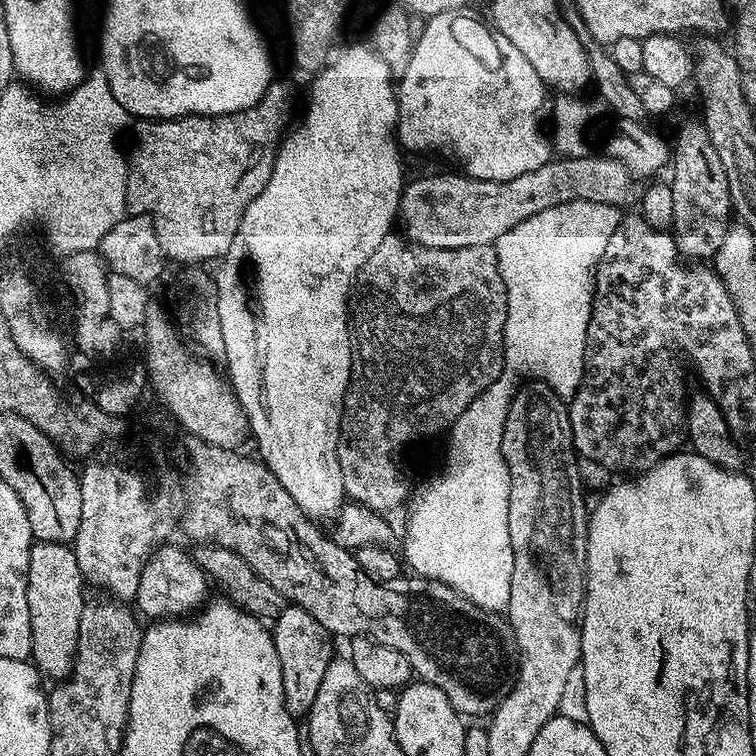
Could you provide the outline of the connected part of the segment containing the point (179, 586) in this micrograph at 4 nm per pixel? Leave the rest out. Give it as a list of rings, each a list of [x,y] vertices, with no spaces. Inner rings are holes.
[[[168,542],[157,548],[146,562],[134,604],[141,613],[144,611],[148,616],[156,616],[152,618],[184,618],[195,613],[205,603],[209,595],[208,588],[210,581],[195,559]]]

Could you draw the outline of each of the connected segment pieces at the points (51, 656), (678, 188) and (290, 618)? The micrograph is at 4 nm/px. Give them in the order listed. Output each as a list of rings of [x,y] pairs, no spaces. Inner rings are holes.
[[[48,541],[33,543],[26,582],[26,602],[30,602],[32,631],[30,660],[45,677],[60,678],[71,669],[72,660],[76,657],[78,622],[86,603],[84,586],[85,576],[80,573],[78,558],[68,544]]]
[[[699,119],[688,120],[677,130],[676,144],[674,140],[670,148],[671,168],[673,218],[670,228],[674,233],[676,250],[689,261],[707,261],[707,256],[708,259],[715,257],[718,246],[722,246],[734,213],[730,186],[726,186],[726,170],[722,170],[718,150],[714,150],[714,142],[710,142],[710,134]]]
[[[297,606],[281,607],[280,612],[274,617],[270,631],[274,650],[278,650],[278,662],[282,666],[282,690],[286,710],[297,718],[307,717],[314,706],[314,698],[318,698],[318,686],[322,686],[322,678],[326,674],[326,666],[334,659],[332,633],[306,610]]]

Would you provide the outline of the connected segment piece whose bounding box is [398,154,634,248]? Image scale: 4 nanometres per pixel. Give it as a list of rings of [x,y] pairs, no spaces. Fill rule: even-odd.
[[[581,154],[571,158],[553,158],[548,163],[538,166],[538,170],[529,170],[526,174],[518,174],[518,178],[510,178],[502,182],[494,182],[493,180],[479,180],[467,174],[459,174],[460,176],[420,176],[417,180],[409,179],[404,185],[404,192],[400,196],[400,211],[398,213],[398,224],[402,229],[403,235],[407,237],[411,243],[421,244],[427,248],[461,248],[462,246],[486,246],[487,244],[495,245],[498,238],[502,238],[502,234],[506,234],[506,230],[510,230],[514,226],[518,226],[518,222],[526,222],[526,218],[530,218],[534,214],[542,214],[542,210],[550,210],[554,206],[562,206],[571,200],[585,200],[586,202],[598,202],[599,204],[614,204],[624,206],[624,203],[632,196],[632,183],[634,177],[628,171],[626,166],[622,166],[622,162],[613,160],[606,154],[601,156],[587,156]]]

